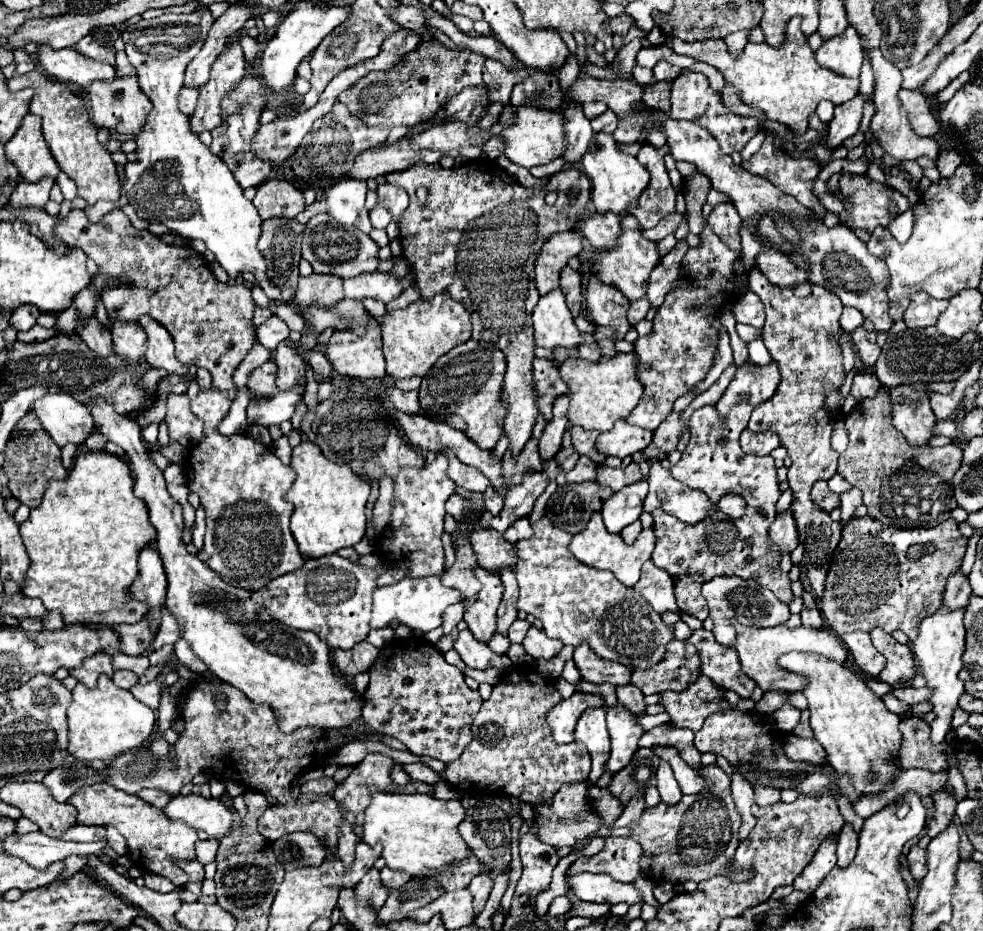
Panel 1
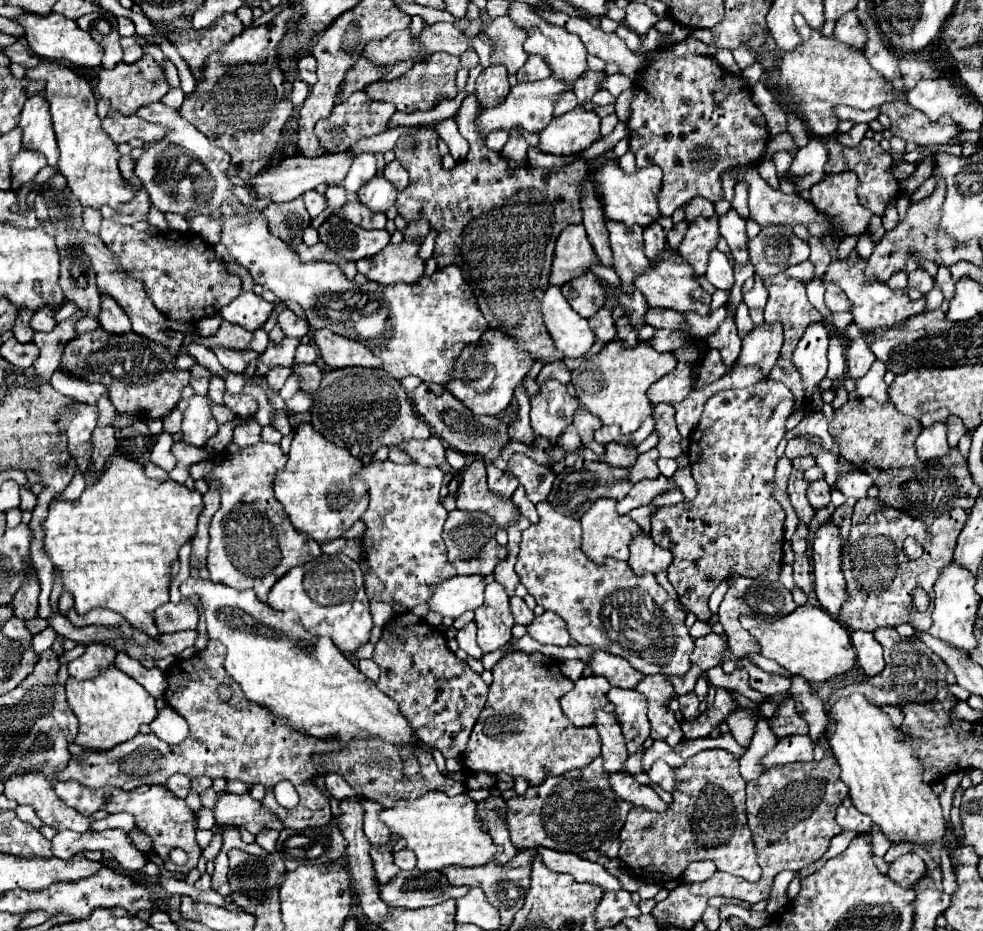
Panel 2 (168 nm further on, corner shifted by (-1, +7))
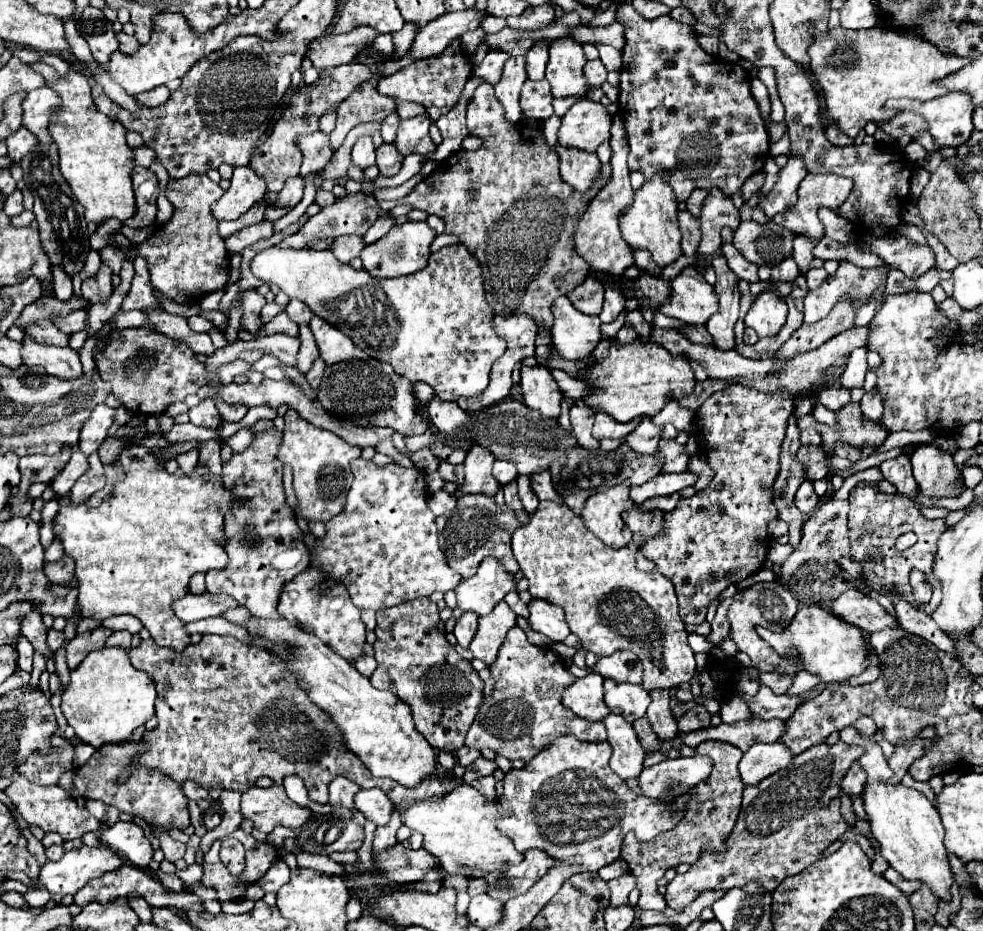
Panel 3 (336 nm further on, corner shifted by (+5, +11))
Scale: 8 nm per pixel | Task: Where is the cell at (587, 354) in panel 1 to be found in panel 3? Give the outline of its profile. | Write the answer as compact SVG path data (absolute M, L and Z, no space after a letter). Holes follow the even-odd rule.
M607 289L605 291L605 303L603 303L603 311L599 313L599 319L601 323L611 323L617 319L617 315L623 311L623 303L625 303L625 297L621 295L619 289Z

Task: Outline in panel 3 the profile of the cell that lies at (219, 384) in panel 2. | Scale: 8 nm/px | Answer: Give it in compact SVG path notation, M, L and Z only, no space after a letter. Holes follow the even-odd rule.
M215 399L215 405L219 407L219 415L223 417L223 421L241 421L247 413L247 407L243 405L229 405L221 399Z

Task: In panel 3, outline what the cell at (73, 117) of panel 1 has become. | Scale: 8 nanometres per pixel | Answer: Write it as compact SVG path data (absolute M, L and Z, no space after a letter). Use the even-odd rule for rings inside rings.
M69 71L69 75L59 77L51 89L59 93L61 105L55 109L55 119L51 119L49 133L59 149L59 169L83 205L85 219L101 223L111 217L117 217L119 221L133 217L135 197L131 189L131 171L135 163L125 141L127 131L117 121L111 121L95 109L91 85L85 75Z

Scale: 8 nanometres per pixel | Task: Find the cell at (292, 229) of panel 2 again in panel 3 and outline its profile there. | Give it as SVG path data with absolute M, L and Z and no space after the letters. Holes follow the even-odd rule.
M289 177L285 181L285 187L277 193L277 201L275 201L275 207L279 209L293 209L303 197L303 179L301 177Z

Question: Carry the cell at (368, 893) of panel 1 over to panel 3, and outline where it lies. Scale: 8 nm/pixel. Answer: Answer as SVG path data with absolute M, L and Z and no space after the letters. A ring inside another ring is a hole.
M395 809L391 821L389 821L385 827L377 827L377 829L375 829L373 853L383 853L385 849L391 849L391 847L397 843L395 833L397 833L397 829L399 829L401 825L403 825L403 823L401 823L401 817L399 817L399 811Z

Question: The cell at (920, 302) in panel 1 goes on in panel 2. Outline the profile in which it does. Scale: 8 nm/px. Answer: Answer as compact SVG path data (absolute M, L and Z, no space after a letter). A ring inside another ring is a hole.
M917 269L917 271L911 271L909 273L909 287L915 287L923 295L927 295L931 291L931 287L933 287L933 279L931 279L931 275L927 271Z

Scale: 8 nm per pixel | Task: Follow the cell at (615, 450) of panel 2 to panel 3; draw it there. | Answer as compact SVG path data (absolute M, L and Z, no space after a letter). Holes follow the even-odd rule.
M645 417L639 423L639 427L625 437L623 445L627 445L629 449L633 449L635 453L653 455L653 453L657 453L659 439L661 439L661 427L659 425L653 425L651 419Z

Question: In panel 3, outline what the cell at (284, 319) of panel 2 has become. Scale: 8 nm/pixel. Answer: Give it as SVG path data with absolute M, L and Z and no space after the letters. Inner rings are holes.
M293 299L293 301L285 307L285 313L287 313L289 319L291 319L293 323L297 323L297 325L301 325L301 323L309 323L311 317L313 317L311 309L309 309L305 303L297 301L297 299Z

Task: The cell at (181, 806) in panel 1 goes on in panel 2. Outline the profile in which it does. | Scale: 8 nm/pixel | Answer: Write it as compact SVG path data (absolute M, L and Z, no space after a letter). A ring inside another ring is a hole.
M249 793L219 795L213 813L219 825L245 827L253 835L261 833L263 829L277 829L277 831L283 829L283 821L273 811L265 809L261 801L255 801Z

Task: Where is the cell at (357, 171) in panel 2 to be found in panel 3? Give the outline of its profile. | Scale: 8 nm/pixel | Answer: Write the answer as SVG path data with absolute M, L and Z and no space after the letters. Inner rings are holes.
M359 137L351 151L351 165L359 169L367 169L375 163L375 147L371 137Z

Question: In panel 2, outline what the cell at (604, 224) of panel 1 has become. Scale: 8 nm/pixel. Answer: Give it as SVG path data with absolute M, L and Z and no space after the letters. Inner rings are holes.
M609 221L609 239L613 251L613 269L621 277L621 287L625 295L633 293L633 281L649 265L643 253L643 229L639 225L625 227L623 223Z

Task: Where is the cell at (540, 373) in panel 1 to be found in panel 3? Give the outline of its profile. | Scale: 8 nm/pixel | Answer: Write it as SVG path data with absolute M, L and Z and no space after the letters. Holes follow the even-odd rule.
M553 369L551 375L557 381L557 385L559 385L559 389L561 389L561 393L565 397L583 397L587 393L587 389L589 389L589 387L585 387L585 383L575 381L571 375L567 375L561 369Z

